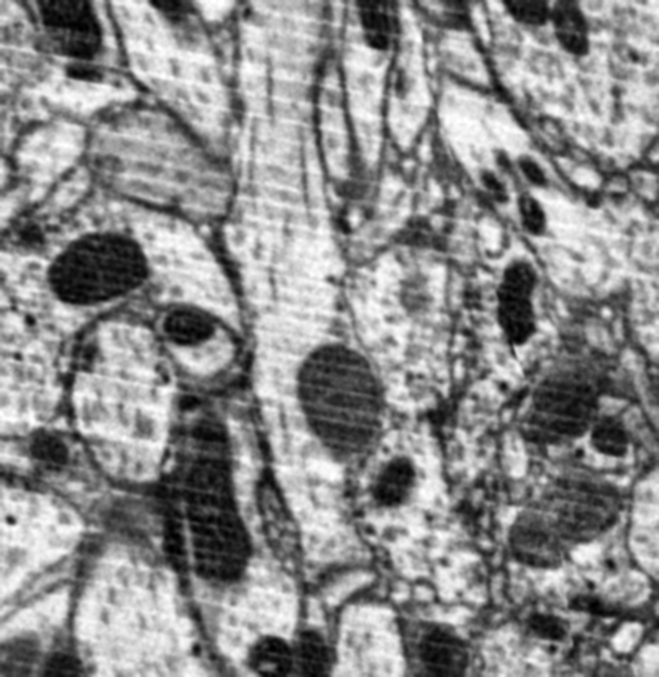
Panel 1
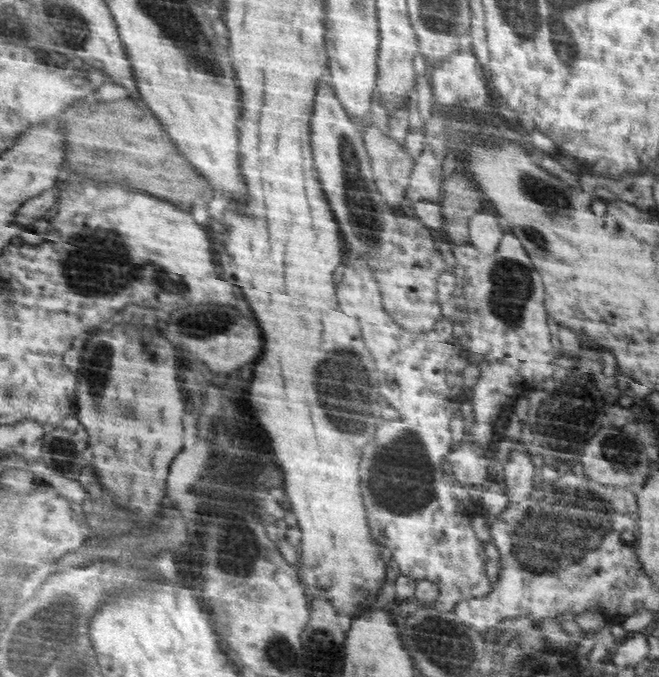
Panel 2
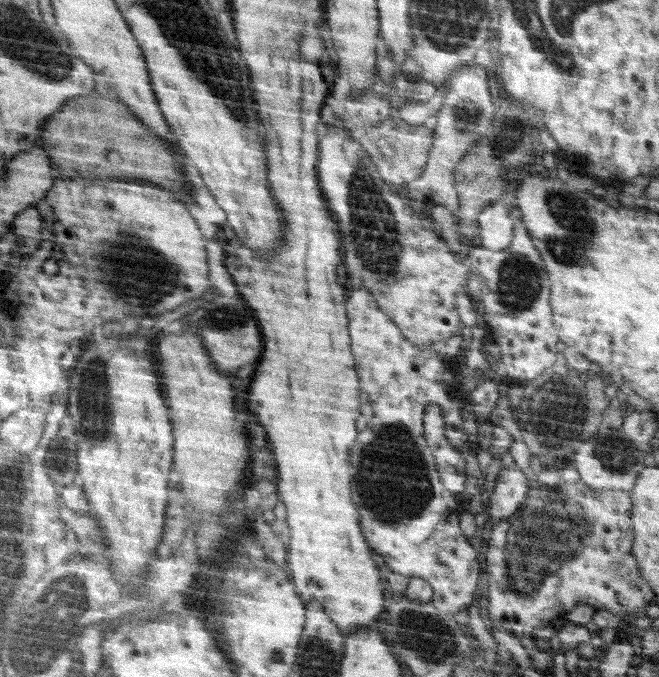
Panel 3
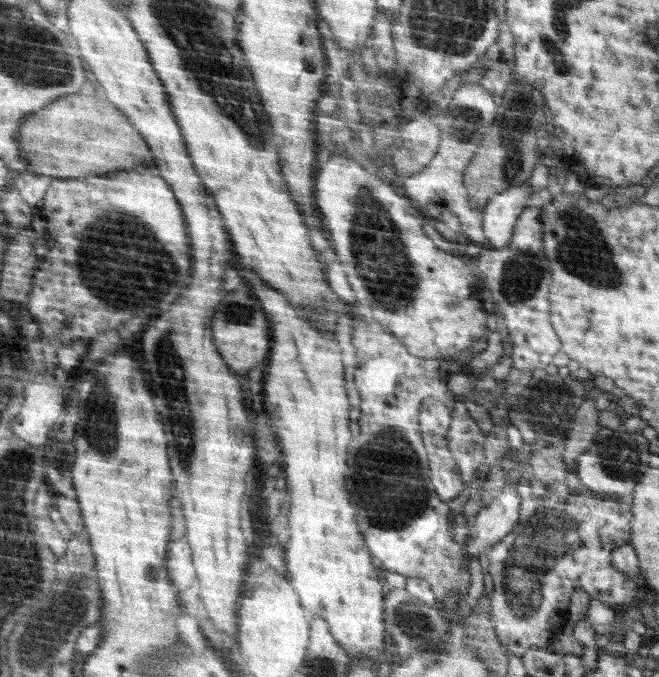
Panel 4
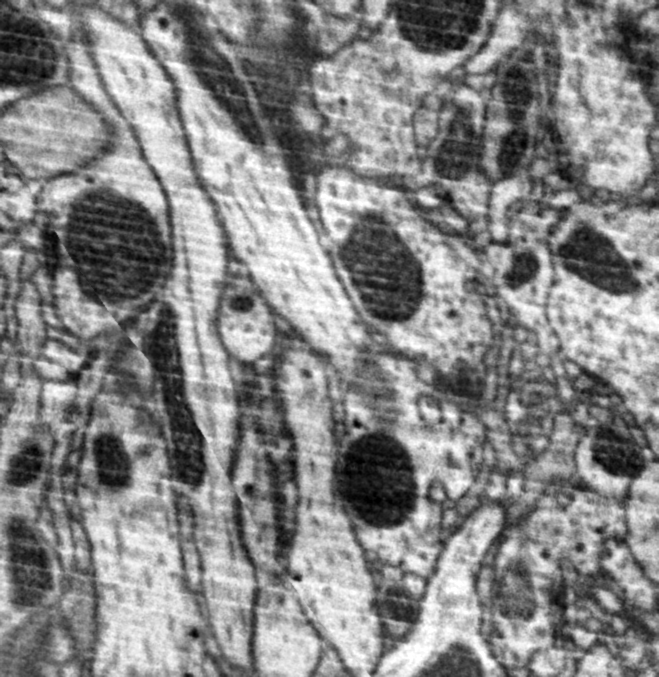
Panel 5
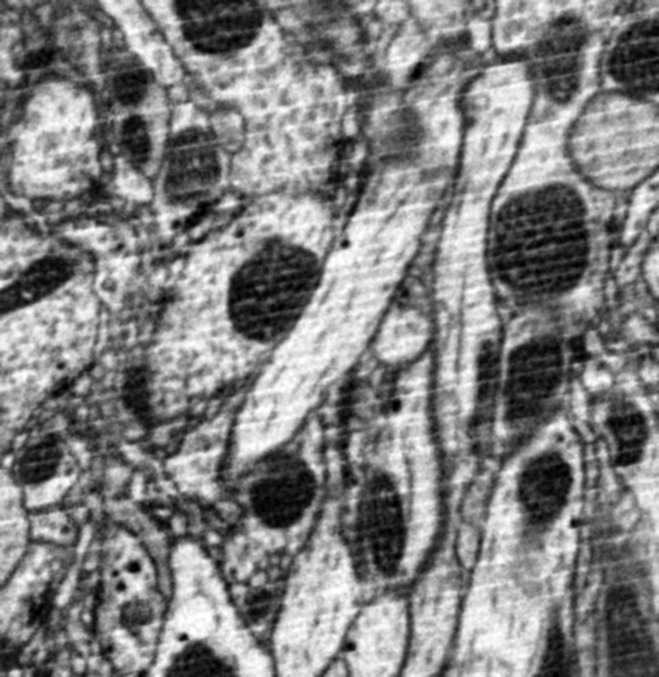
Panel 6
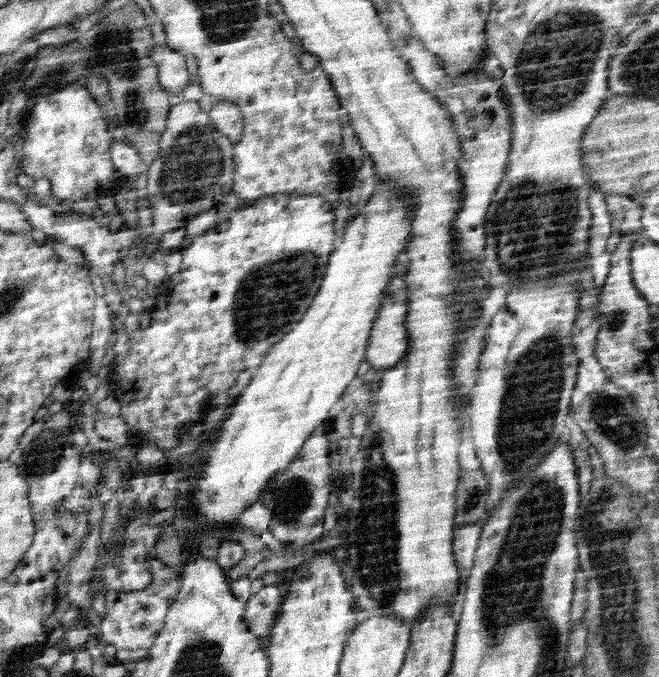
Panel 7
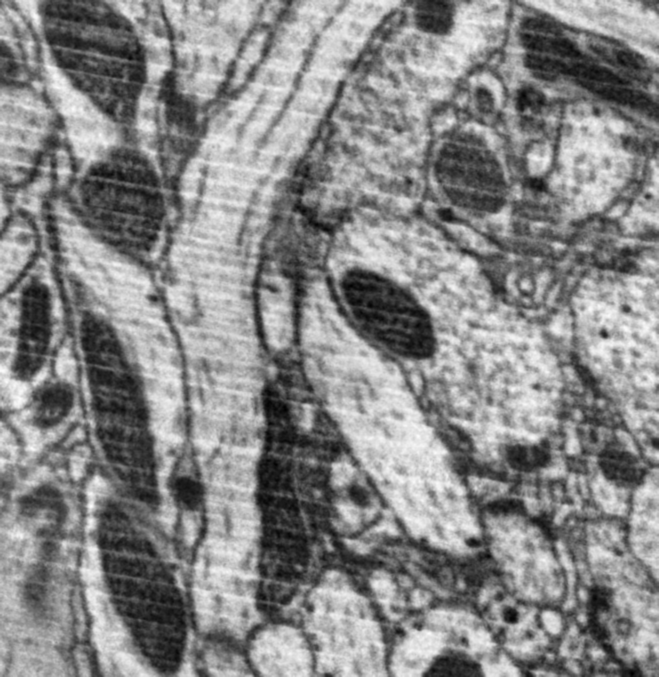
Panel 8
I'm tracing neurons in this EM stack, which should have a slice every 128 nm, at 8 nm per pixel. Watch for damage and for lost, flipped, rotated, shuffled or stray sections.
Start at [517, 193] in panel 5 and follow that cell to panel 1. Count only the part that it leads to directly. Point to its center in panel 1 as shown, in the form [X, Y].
[489, 232]

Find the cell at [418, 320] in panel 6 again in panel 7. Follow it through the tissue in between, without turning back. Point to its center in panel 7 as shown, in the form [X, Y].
[387, 342]

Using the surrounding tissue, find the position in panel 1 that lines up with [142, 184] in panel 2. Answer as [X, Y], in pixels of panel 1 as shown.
[151, 194]

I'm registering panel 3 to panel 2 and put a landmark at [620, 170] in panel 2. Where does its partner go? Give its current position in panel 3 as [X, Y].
[628, 172]

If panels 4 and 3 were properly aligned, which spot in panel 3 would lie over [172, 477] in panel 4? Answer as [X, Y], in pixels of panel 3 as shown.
[172, 477]

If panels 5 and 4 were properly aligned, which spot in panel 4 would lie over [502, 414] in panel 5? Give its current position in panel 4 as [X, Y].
[507, 421]

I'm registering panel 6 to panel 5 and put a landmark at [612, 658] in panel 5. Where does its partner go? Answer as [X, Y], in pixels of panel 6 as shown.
[41, 665]

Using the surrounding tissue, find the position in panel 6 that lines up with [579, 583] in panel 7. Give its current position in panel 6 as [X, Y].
[582, 576]

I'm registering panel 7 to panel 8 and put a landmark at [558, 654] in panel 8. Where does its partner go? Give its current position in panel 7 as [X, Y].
[103, 647]

